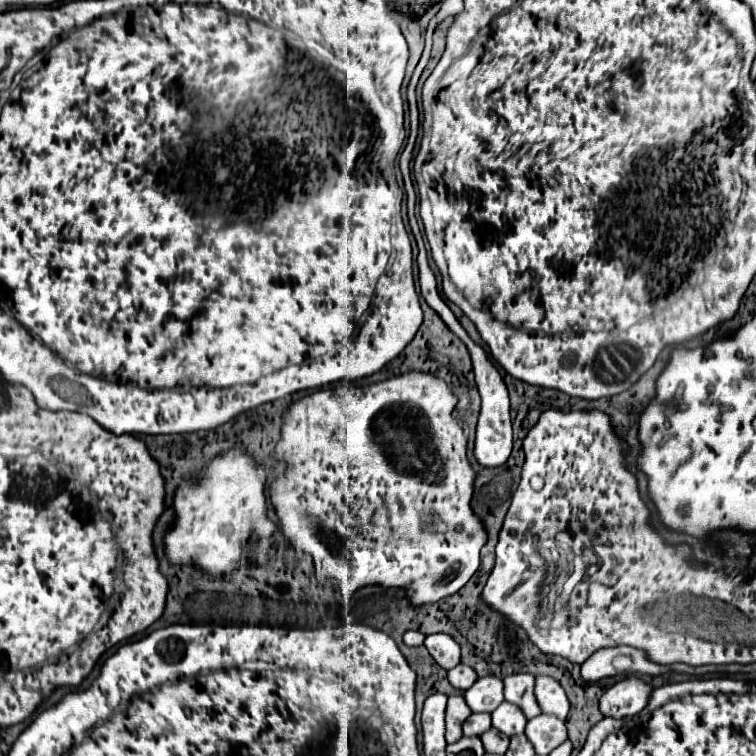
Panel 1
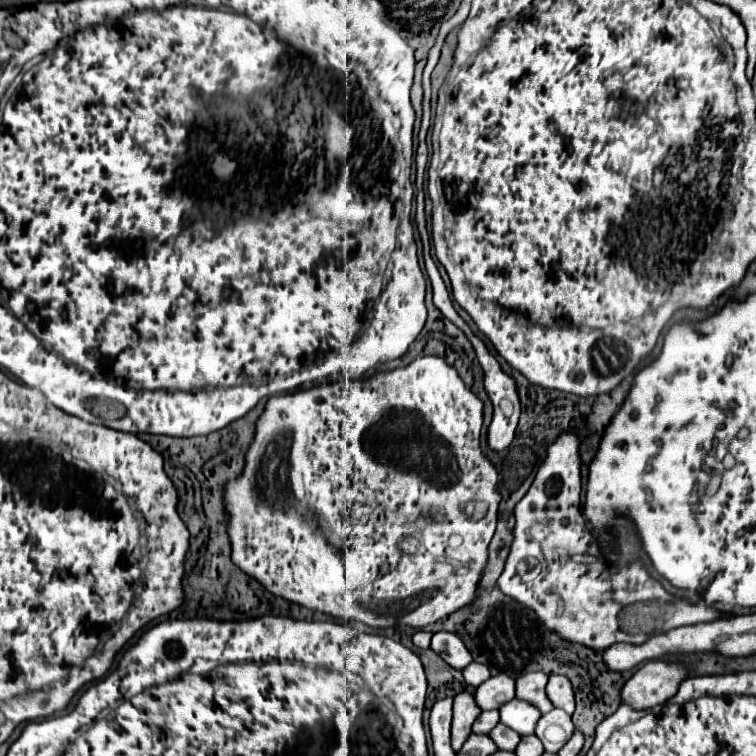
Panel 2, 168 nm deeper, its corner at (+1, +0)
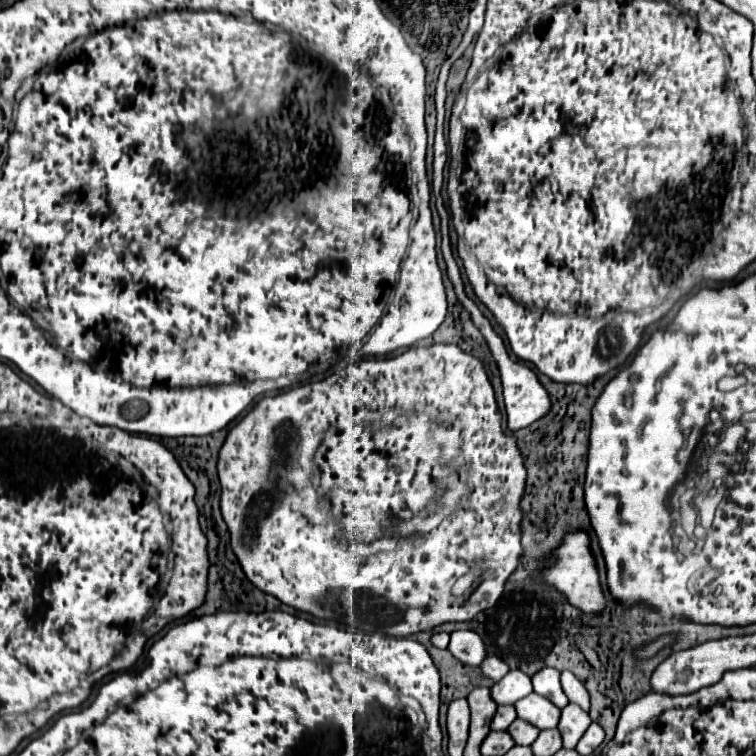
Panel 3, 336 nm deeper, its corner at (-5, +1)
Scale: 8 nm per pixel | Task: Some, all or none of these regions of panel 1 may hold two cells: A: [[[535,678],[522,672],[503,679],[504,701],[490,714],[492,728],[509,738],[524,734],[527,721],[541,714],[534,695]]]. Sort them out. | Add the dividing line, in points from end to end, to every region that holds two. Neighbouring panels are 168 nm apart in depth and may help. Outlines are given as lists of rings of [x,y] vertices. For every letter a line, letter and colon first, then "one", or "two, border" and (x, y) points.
A: two, border (504, 700), (506, 699), (516, 705), (527, 720)

